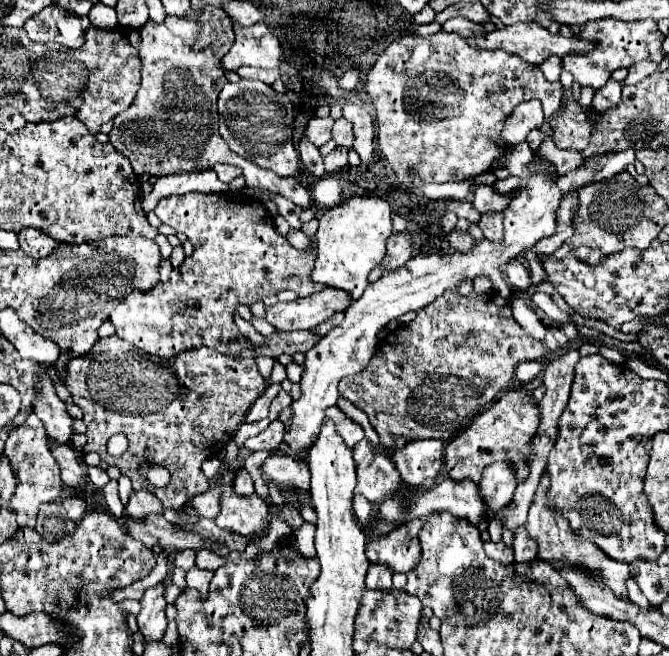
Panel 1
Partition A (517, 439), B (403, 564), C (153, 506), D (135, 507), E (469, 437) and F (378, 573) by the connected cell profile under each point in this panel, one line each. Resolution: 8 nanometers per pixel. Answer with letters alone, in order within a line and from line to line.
A E
B
C D
F

